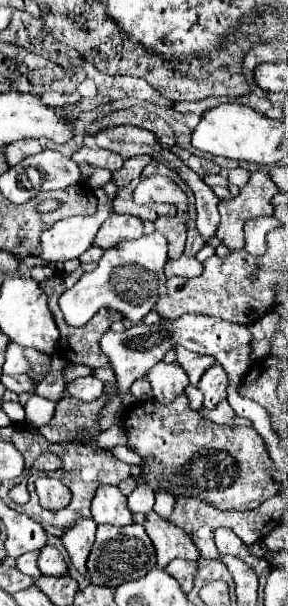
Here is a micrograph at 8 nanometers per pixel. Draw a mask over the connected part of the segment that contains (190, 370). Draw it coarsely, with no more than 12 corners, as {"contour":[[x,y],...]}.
{"contour":[[177,346],[177,364],[197,386],[205,370],[215,364],[213,356],[195,354]]}

